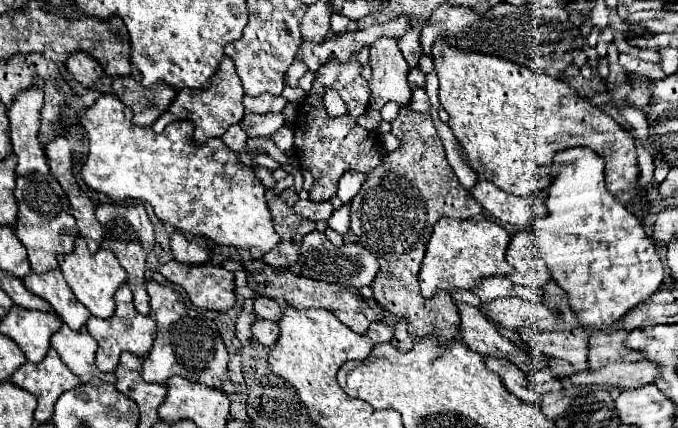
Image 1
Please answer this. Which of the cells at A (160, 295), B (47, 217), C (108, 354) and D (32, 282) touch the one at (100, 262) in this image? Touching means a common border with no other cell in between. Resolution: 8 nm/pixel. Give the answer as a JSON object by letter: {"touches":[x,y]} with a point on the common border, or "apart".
{"A":"apart","B":{"touches":[66,253]},"C":{"touches":[114,303]},"D":{"touches":[74,293]}}

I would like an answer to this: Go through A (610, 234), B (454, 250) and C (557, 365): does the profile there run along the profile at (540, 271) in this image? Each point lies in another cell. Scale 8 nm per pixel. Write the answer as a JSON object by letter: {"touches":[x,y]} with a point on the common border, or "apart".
{"A":{"touches":[539,253]},"B":{"touches":[506,258]},"C":"apart"}

